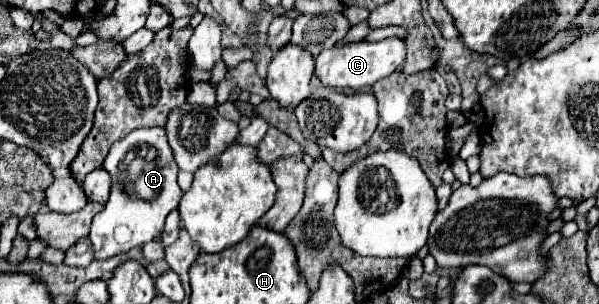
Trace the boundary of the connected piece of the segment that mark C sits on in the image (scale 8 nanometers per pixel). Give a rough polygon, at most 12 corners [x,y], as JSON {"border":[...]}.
{"border":[[389,37],[321,51],[323,85],[365,89],[405,63]]}

